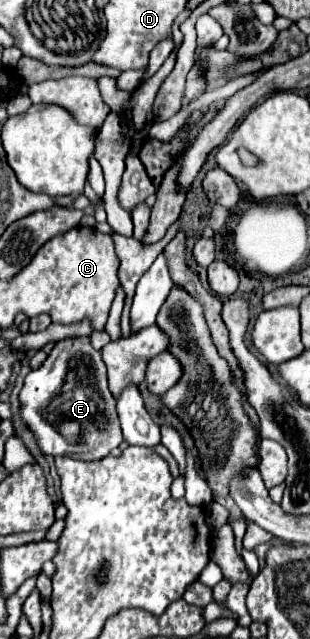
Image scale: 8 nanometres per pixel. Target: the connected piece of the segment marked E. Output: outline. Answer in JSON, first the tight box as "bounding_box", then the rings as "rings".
{"bounding_box":[18,337,122,461],"rings":[[[86,337],[58,341],[50,351],[50,355],[46,357],[46,361],[38,369],[26,375],[24,385],[18,393],[18,401],[20,401],[20,419],[34,433],[36,443],[44,455],[52,457],[68,455],[80,461],[96,461],[106,457],[112,449],[116,449],[122,443],[122,431],[116,415],[116,397],[108,389],[106,365],[102,361],[100,351],[92,349]]]}

